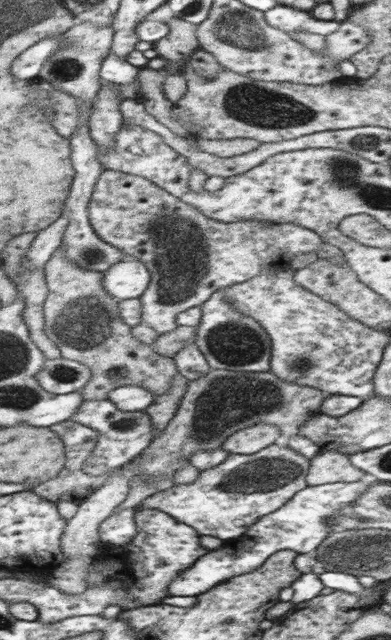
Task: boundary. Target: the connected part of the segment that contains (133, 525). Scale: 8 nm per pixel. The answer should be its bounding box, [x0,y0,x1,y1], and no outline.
[101,510,140,546]

